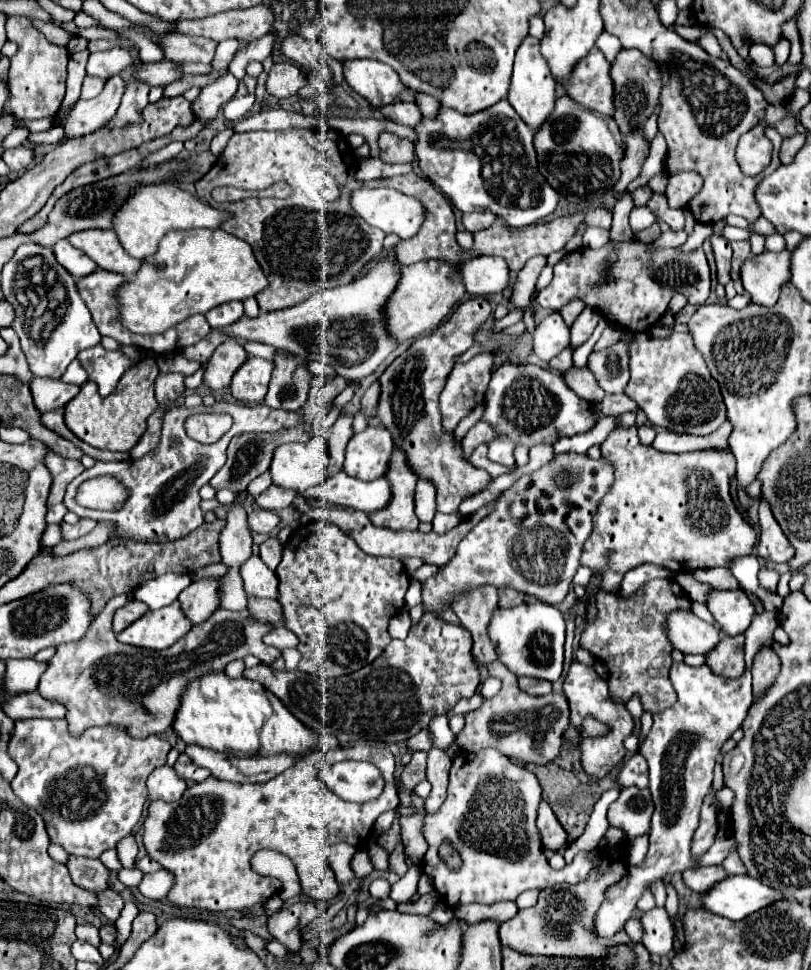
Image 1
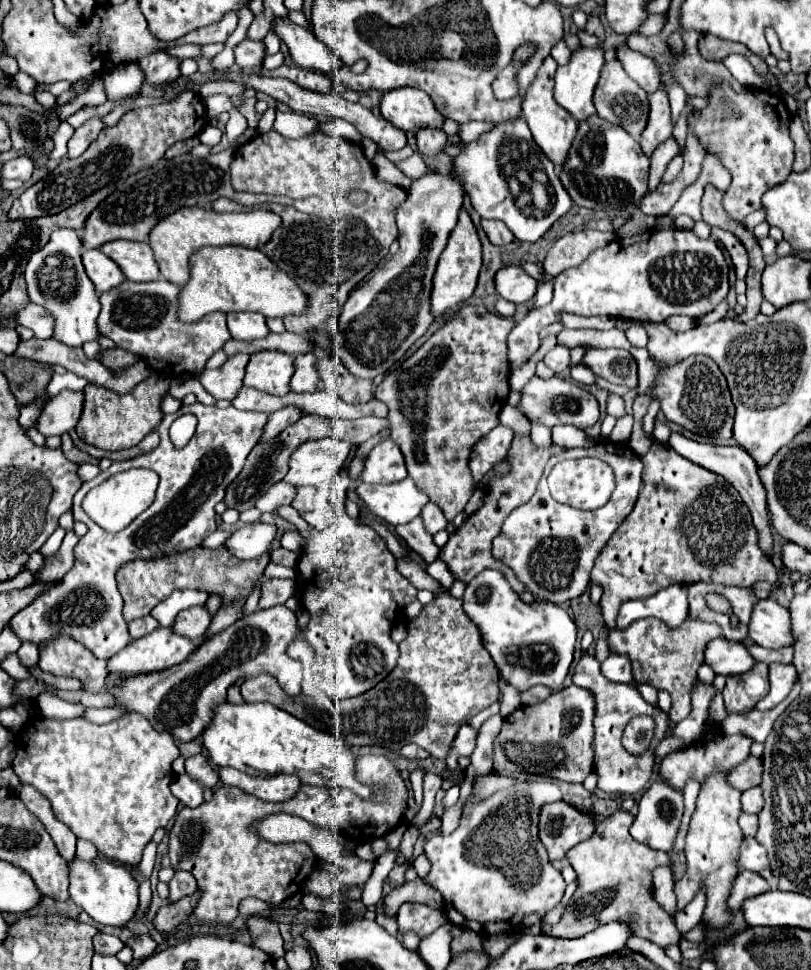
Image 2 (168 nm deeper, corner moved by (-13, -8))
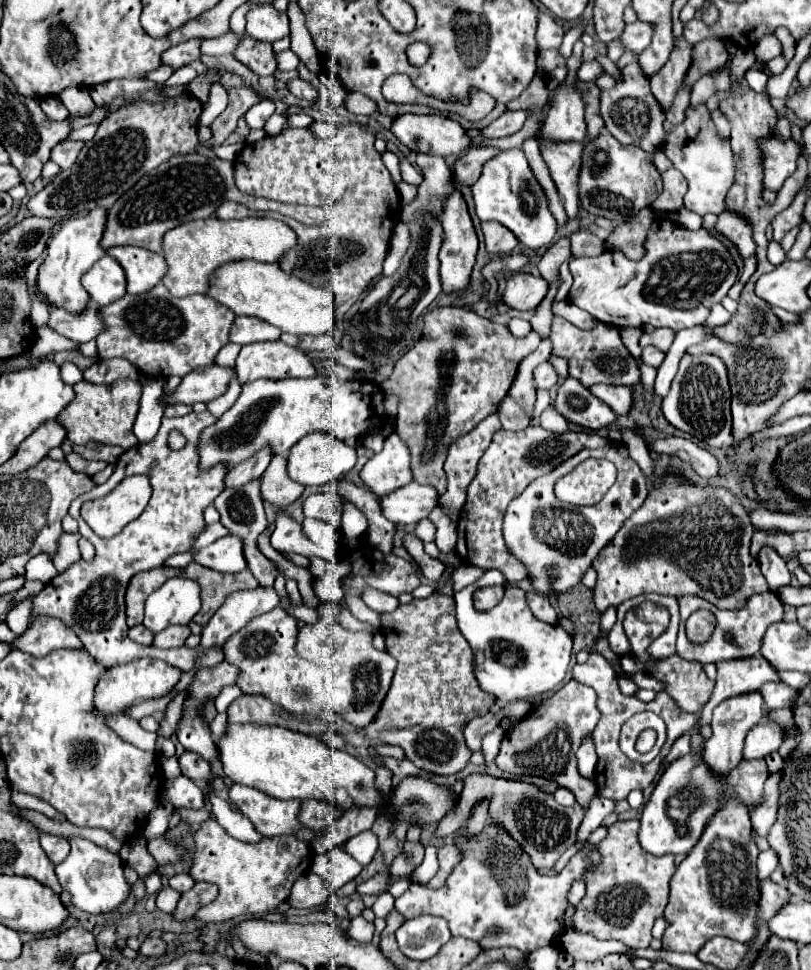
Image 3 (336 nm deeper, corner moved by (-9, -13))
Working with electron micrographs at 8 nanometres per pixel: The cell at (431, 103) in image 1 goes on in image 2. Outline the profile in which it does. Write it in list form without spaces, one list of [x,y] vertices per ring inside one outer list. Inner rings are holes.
[[[467,122],[467,124],[463,124],[463,126],[461,126],[459,136],[461,136],[461,140],[463,140],[463,142],[473,142],[473,140],[477,140],[481,134],[485,134],[485,132],[493,130],[495,126],[497,126],[497,124],[485,124],[485,122]]]

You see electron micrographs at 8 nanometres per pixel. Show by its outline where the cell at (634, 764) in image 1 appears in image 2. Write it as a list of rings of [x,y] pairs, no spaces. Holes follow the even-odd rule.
[[[735,734],[735,736],[719,736],[715,742],[711,744],[693,744],[691,748],[683,748],[679,752],[673,752],[669,756],[665,756],[661,760],[661,776],[659,780],[665,780],[667,784],[671,784],[677,790],[683,790],[685,780],[693,774],[699,782],[703,782],[709,774],[713,774],[715,770],[723,770],[723,768],[735,768],[737,764],[741,764],[743,760],[747,760],[747,756],[751,754],[749,748],[753,744],[753,738],[743,736],[743,734]]]

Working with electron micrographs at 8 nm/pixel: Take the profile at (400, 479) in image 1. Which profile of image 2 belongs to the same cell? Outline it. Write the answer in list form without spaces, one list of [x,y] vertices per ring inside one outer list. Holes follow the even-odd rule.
[[[415,518],[409,524],[397,526],[397,536],[413,550],[417,552],[427,564],[435,562],[439,556],[439,548],[433,542],[433,536],[423,528],[423,520]]]

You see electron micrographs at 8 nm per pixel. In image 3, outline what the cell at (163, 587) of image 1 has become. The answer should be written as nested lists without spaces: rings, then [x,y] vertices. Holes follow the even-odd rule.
[[[173,579],[149,595],[143,625],[153,633],[159,633],[169,625],[187,625],[199,609],[199,585],[191,579]]]

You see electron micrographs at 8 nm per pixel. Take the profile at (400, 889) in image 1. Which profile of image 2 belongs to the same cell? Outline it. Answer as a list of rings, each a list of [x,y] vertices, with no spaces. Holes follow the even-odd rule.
[[[403,904],[397,914],[397,926],[401,934],[415,932],[419,940],[427,938],[431,932],[441,928],[447,920],[443,910],[435,910],[423,904]]]

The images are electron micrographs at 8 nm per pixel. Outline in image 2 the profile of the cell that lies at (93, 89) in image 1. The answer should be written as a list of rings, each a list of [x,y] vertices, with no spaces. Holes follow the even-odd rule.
[[[137,62],[133,64],[121,64],[109,72],[103,74],[105,80],[105,90],[109,100],[113,98],[123,98],[125,94],[133,94],[137,88],[141,88],[143,84],[143,70],[139,68]]]

